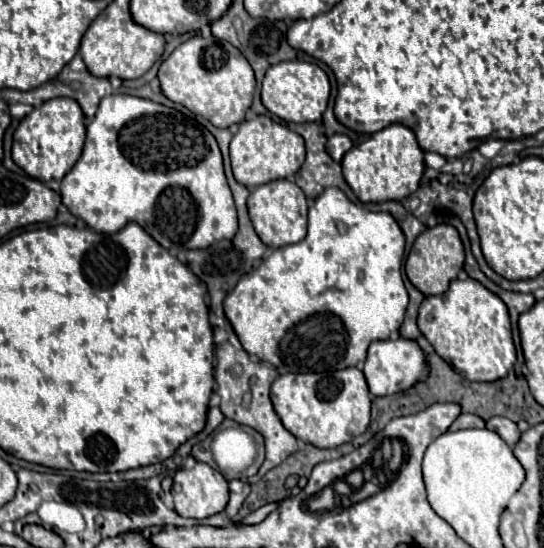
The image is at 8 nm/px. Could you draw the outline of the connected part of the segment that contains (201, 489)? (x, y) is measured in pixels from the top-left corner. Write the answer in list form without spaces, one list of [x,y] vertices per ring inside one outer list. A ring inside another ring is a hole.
[[[197,463],[193,469],[179,469],[175,473],[171,495],[175,499],[175,511],[181,517],[205,519],[225,509],[229,487],[219,471],[207,463]]]

